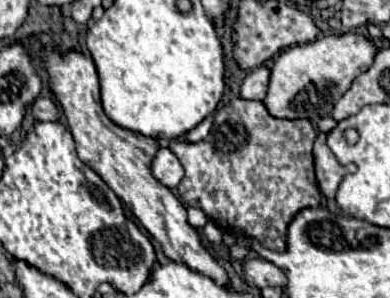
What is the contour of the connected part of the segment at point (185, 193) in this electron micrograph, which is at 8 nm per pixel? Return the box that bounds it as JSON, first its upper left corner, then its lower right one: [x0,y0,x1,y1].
[170,101,322,251]

